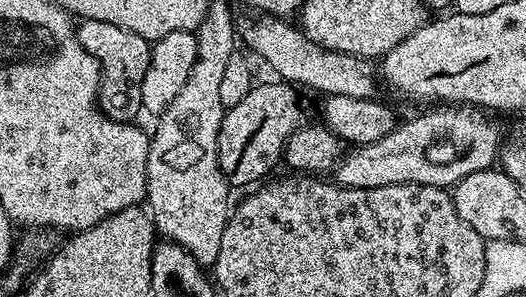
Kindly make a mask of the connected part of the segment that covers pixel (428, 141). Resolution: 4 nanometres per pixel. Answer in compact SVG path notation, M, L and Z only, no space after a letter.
M463 103L432 107L421 117L397 124L386 139L353 148L341 156L335 170L337 185L369 189L387 185L439 185L454 187L474 171L491 169L502 148L502 129L496 121L487 121L485 110Z

